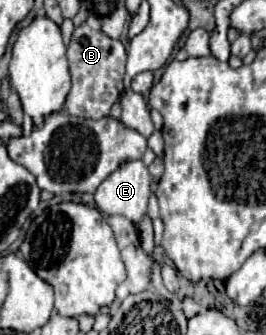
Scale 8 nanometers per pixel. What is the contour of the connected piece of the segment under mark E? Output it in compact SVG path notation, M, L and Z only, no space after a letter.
M141 160L119 166L95 192L95 206L103 214L121 214L131 222L141 222L151 196L151 174Z

